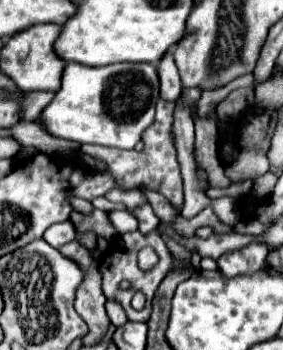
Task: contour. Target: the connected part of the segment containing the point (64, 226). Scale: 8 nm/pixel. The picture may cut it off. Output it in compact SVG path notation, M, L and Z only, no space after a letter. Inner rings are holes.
M70 220L50 226L50 228L46 230L46 234L44 234L44 240L46 240L50 246L54 246L54 248L60 248L62 244L72 242L74 238L76 238L76 232L74 232L74 226L72 226Z

